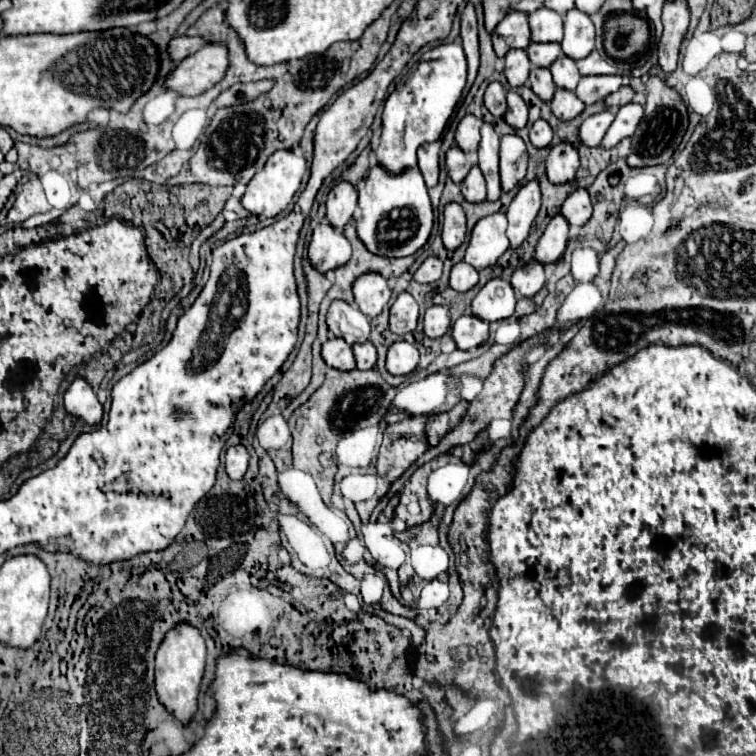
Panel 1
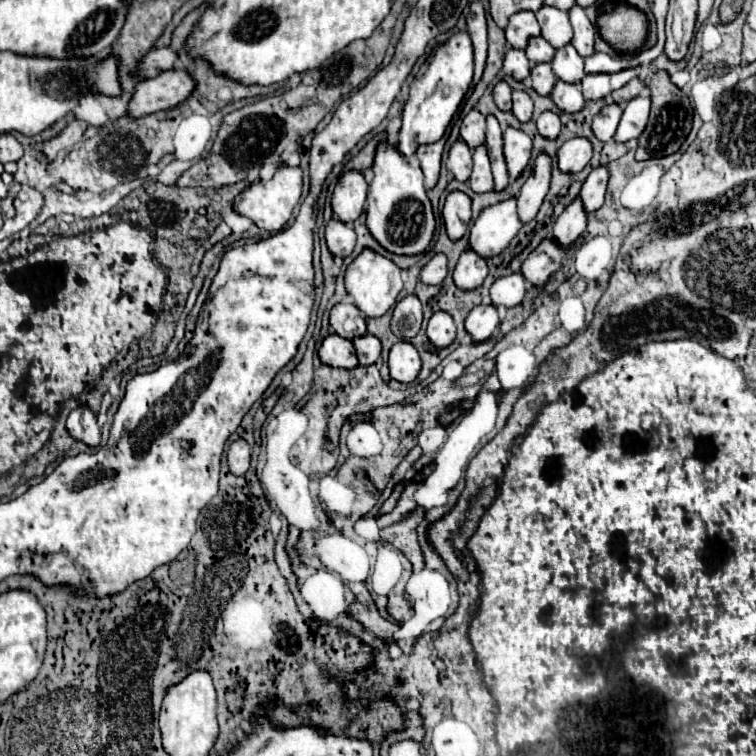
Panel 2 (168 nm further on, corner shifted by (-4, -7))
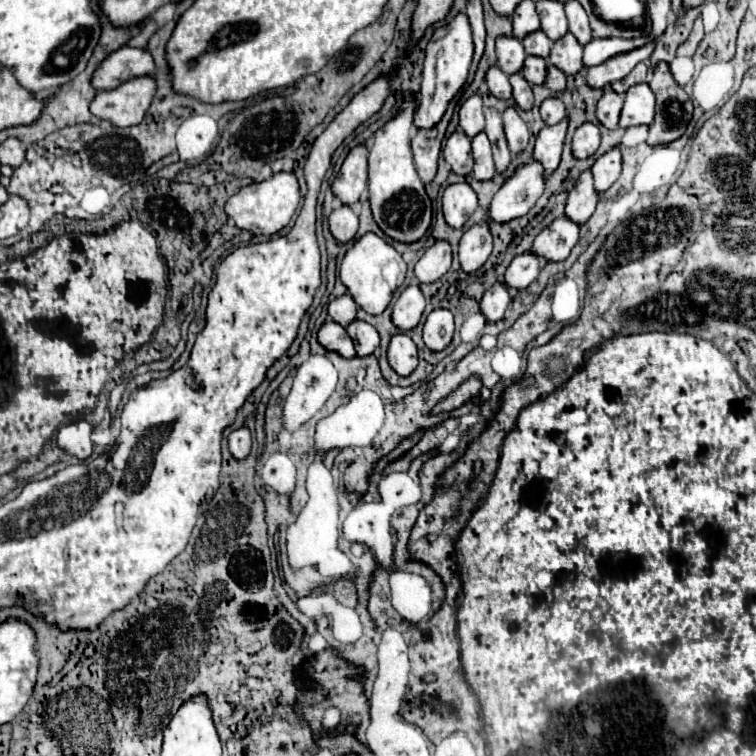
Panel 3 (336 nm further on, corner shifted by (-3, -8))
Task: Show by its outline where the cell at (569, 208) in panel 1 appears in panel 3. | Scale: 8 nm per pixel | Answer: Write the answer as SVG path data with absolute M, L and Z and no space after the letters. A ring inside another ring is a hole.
M612 147L604 155L600 155L592 165L596 191L604 193L620 177L620 171L622 171L622 153L620 147Z

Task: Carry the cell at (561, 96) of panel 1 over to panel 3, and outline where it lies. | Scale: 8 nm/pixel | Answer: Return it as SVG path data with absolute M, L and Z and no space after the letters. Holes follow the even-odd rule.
M548 65L548 75L546 75L544 85L546 85L548 89L556 91L556 93L558 93L558 91L564 91L564 89L566 89L566 75L564 75L558 67Z

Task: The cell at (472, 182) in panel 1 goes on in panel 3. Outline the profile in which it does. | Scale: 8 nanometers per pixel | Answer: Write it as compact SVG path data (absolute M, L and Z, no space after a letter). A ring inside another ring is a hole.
M478 133L472 137L472 155L474 155L474 177L480 181L492 179L496 169L494 169L494 159L492 159L492 149L486 133Z

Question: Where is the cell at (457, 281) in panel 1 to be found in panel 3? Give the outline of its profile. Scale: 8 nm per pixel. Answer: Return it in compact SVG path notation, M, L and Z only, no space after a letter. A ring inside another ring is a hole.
M486 223L472 225L460 239L460 263L466 273L478 271L492 253L492 233Z

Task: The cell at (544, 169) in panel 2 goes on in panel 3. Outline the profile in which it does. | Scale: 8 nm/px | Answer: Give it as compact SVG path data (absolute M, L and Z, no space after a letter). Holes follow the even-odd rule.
M564 117L556 125L546 125L540 129L540 133L536 137L534 159L544 163L544 175L550 175L558 167L566 131L568 131L568 117Z

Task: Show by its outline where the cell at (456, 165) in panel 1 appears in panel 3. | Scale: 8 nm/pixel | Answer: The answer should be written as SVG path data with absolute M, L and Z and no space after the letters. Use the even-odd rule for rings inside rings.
M454 131L448 137L442 153L444 153L446 163L450 163L454 173L458 173L458 175L470 175L472 173L470 137L466 137L464 131Z

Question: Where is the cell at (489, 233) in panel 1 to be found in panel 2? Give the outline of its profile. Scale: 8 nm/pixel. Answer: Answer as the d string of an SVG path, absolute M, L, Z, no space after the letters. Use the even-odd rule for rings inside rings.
M515 198L493 204L475 220L469 234L469 248L483 258L499 256L517 236L519 228Z

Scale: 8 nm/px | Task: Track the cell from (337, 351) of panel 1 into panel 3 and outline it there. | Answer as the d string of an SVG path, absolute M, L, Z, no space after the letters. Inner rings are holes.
M326 321L320 329L318 329L318 341L320 345L324 345L330 351L340 353L342 357L354 357L354 343L350 341L350 335L346 333L346 329L334 321Z

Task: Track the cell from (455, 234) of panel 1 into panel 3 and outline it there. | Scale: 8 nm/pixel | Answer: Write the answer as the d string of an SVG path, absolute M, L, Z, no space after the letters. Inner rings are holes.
M464 181L464 183L454 183L448 185L442 193L442 209L448 225L460 229L468 217L476 211L476 193L474 189Z

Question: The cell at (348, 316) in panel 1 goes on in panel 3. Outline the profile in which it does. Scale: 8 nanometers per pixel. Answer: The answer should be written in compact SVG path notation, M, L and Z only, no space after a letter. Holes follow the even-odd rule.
M342 295L342 297L336 297L330 305L328 305L328 313L330 317L340 323L342 327L346 327L348 323L352 323L356 319L356 303L350 295Z

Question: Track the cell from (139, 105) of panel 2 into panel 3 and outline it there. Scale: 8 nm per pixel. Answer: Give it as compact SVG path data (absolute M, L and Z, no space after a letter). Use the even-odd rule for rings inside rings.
M136 77L124 81L116 89L98 91L90 103L90 111L98 119L116 127L138 125L152 103L154 91L156 83L152 77Z

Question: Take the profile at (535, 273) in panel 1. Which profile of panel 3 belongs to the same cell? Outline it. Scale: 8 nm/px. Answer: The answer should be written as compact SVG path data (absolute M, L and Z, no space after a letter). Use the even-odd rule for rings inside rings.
M558 217L552 225L548 225L534 241L532 253L548 259L562 261L570 255L570 249L578 243L580 225L570 217Z

